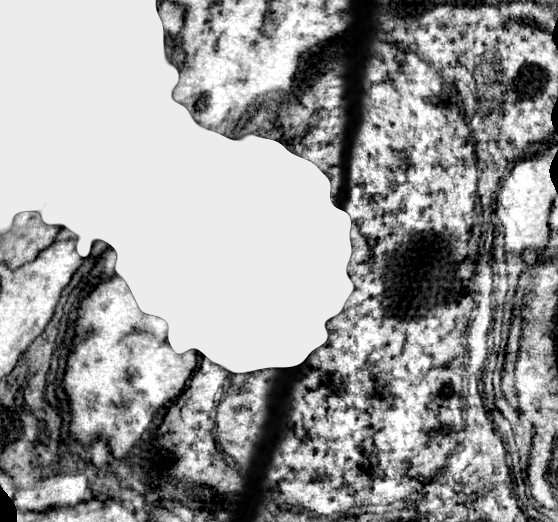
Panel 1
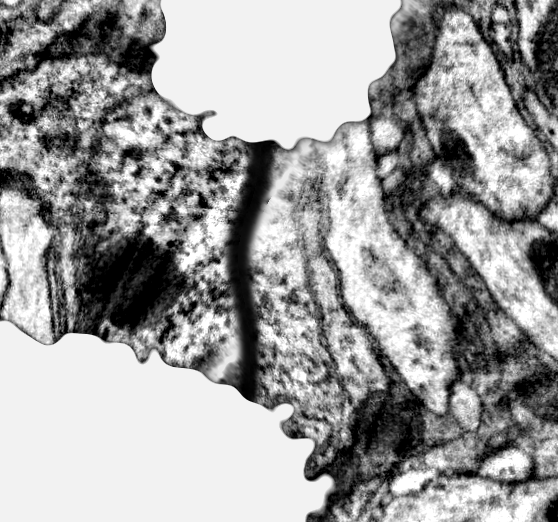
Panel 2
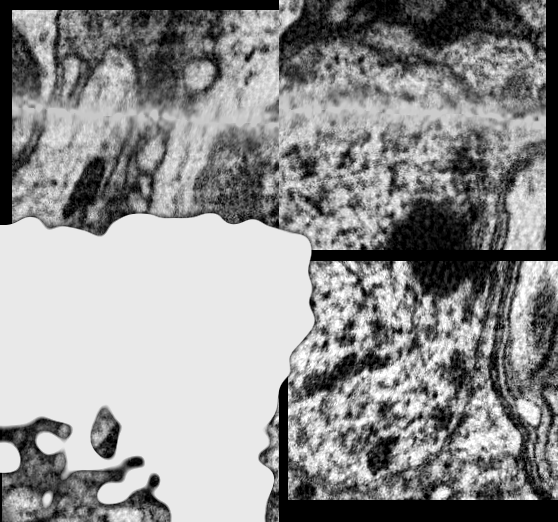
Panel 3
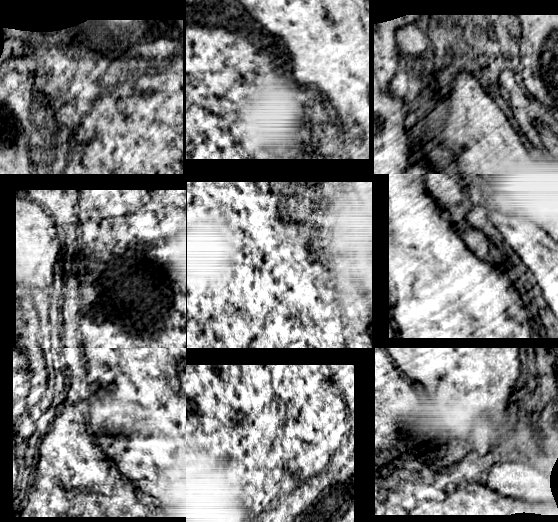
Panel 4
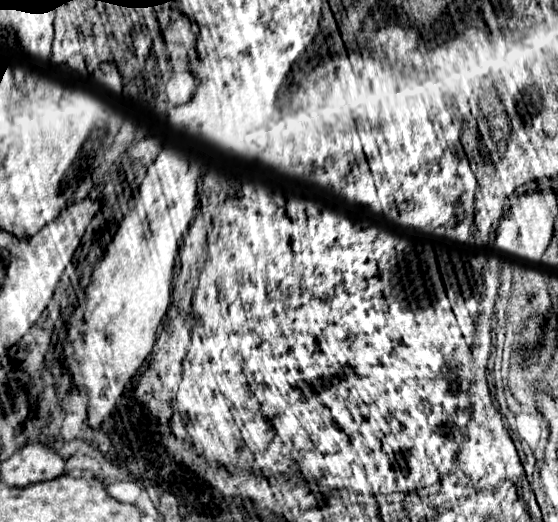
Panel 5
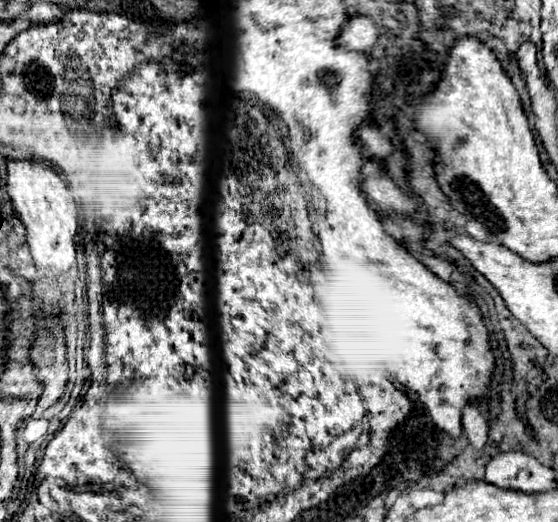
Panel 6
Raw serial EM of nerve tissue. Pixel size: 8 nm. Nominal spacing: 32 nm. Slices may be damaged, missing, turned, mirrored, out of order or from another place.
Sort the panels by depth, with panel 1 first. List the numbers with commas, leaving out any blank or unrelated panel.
1, 4, 6, 5, 3, 2

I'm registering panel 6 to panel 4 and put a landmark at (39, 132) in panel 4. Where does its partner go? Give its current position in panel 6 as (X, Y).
(73, 87)

